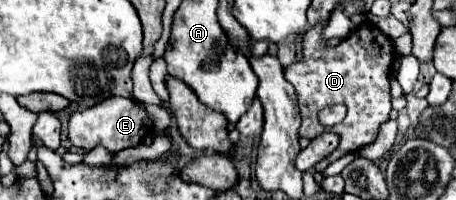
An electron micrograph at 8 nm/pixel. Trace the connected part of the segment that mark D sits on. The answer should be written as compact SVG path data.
M368 21L354 27L354 31L336 47L326 43L324 25L316 23L302 37L302 47L304 47L304 59L284 69L286 79L294 85L298 93L300 115L302 115L300 135L314 139L324 131L324 127L318 121L320 109L332 107L336 103L342 103L348 109L344 121L334 125L334 131L340 135L338 149L332 155L328 155L328 159L324 159L314 167L314 171L322 173L332 161L340 159L342 155L354 153L364 145L372 143L380 131L380 125L390 119L392 105L390 105L388 75L390 75L390 65L394 61L396 49L392 39L376 25L370 25Z

